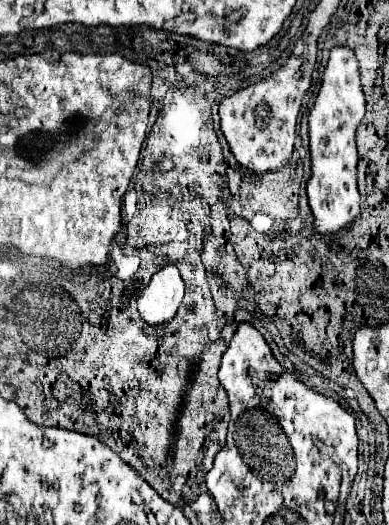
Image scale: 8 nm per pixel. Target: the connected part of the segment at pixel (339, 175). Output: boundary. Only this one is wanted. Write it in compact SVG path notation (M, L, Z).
M332 47L322 77L320 93L310 111L310 155L312 175L308 181L308 201L318 233L336 233L360 215L360 193L356 185L356 139L354 133L366 113L358 59L350 47Z

